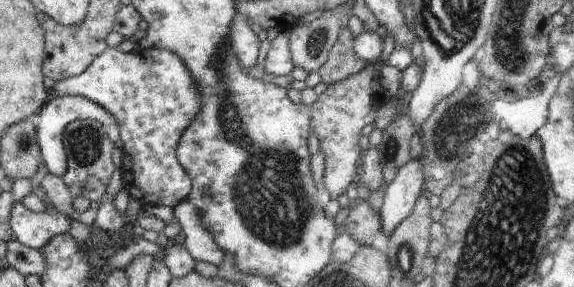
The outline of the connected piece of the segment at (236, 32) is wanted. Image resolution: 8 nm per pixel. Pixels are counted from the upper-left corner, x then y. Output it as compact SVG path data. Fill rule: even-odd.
M240 16L234 17L234 24L230 28L230 40L230 49L246 70L261 61L266 45L260 43L258 34Z

